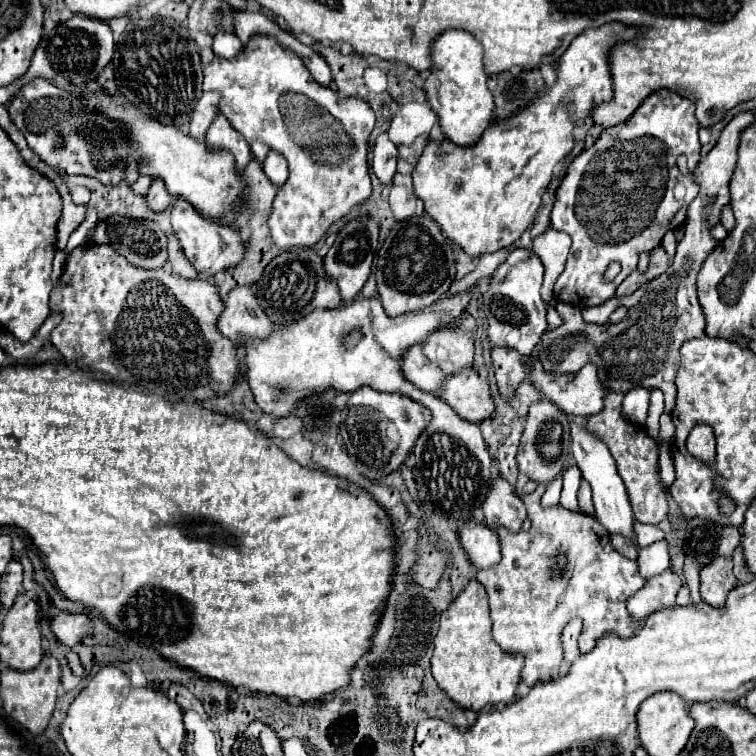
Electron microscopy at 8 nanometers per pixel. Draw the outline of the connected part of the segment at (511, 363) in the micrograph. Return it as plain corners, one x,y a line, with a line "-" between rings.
494,346
492,348
492,364
494,364
500,394
506,402
510,402
518,384
526,378
526,360
514,348

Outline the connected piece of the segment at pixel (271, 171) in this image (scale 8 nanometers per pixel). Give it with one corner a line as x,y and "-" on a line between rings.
270,150
266,160
264,160
264,172
274,184
282,186
284,180
288,178
288,162
284,160
284,156
280,156
278,152

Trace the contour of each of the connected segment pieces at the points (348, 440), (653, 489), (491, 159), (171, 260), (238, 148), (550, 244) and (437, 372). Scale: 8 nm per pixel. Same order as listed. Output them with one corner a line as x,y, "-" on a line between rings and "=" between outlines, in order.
360,388
350,394
346,408
342,410
340,436
346,452
358,462
360,472
370,480
382,480
390,472
398,470
414,446
420,432
428,426
430,412
420,402
414,402
402,394
378,392
374,388
=
610,392
604,400
604,410
598,412
596,416
590,416
586,428
608,444
608,448
616,460
618,474
622,476
622,480
626,484
626,492
630,494
628,498
630,498
636,520
660,524
668,516
668,500
666,500
664,486
658,478
658,446
648,436
644,426
630,424
628,420
622,418
622,412
620,412
622,398
624,398
624,392
=
606,24
602,28
586,30
584,34
580,34
560,58
560,64
556,68
556,84
548,88
544,96
538,96
536,104
532,104
528,112
520,112
520,116
512,116
512,120
506,122
490,124
478,144
456,146
452,140
442,140
440,144
428,140
412,172
414,192
424,202
424,210
432,216
432,220
440,224
442,232
466,254
478,258
482,254
496,252
504,246
514,244
522,236
522,232
532,226
540,206
540,198
552,180
554,166
574,148
572,130
584,124
594,104
602,104
612,98
612,76
608,66
610,46
632,38
634,34
636,28
626,28
622,24
=
174,234
168,236
168,264
182,278
196,278
198,276
198,272
192,268
192,264
188,264
188,260
180,248
180,242
176,240
=
218,114
218,118
208,128
206,144
214,146
214,148
226,148
226,150
230,150
234,154
234,158
236,158
238,170
244,170
246,164
252,160
252,152
250,152
248,142
244,140
244,136
240,136
240,132
236,132
228,124
228,120
222,114
=
548,228
544,234
532,240
530,250
540,258
544,264
544,286
542,286
542,296
548,302
552,298
552,288
558,276
564,270
564,258
568,256
570,250
570,238
554,228
=
412,346
404,354
402,372
420,390
432,392
432,394
438,394
440,388
442,388
442,384
444,384
444,380
446,380
446,374
440,370
440,366
434,364
434,362
430,362
422,354
422,348
420,346

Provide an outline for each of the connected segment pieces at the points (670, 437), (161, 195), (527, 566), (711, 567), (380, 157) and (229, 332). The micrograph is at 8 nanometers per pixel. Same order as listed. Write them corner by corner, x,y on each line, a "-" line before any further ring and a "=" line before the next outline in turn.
668,414
660,416
660,438
664,442
668,442
668,444
674,442
674,424
672,424
672,420
670,420
=
156,180
156,182
152,182
152,186
146,194
146,202
152,212
164,212
170,206
172,196
166,192
164,184
160,184
160,180
=
540,484
534,492
520,496
520,500
526,504
532,528
528,532
508,532
506,528
500,528
498,532
500,554
502,554
500,562
486,570
478,570
478,582
484,584
490,596
494,640
506,652
524,656
526,662
522,668
522,680
528,686
534,686
540,680
558,678
558,670
564,656
562,630
574,616
580,616
584,620
584,628
580,634
580,652
590,652
596,646
596,640
608,630
620,636
632,636
636,628
644,624
644,618
634,620
626,608
628,596
640,590
646,582
646,578
642,578
638,572
638,564
624,558
620,552
612,548
610,534
594,516
572,512
568,508
562,508
560,504
548,508
542,506
540,498
544,490
546,484
=
716,558
706,564
700,572
700,594
702,600
714,608
720,608
726,602
728,592
736,586
732,572
732,558
=
380,134
374,142
374,148
372,148
372,170
374,174
380,178
382,184
390,184
392,182
392,176
396,174
396,156
398,156
398,148
396,144
390,142
388,134
=
234,288
230,292
230,296
226,298
226,308
218,316
216,326
220,334
230,338
232,342
238,340
238,334
268,336
268,332
274,330
273,323
264,314
250,288

